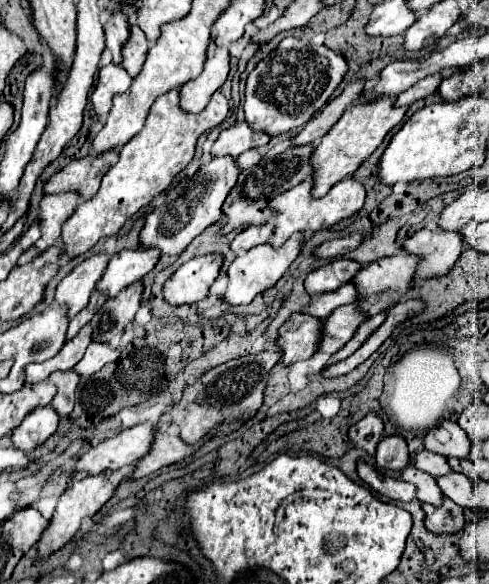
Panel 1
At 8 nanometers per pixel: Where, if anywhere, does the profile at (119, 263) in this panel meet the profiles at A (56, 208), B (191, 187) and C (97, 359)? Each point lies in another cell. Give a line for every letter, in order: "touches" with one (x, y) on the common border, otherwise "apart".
A: apart
B: touches (152, 247)
C: apart

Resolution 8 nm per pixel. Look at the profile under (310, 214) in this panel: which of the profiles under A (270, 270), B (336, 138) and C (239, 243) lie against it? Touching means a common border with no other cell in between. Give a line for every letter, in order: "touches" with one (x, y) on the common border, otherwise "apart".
A: touches (288, 239)
B: touches (330, 187)
C: touches (273, 231)

